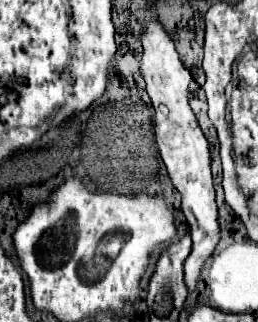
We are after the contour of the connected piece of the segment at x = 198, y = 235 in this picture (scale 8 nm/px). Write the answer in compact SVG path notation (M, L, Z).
M147 18L145 22L145 36L143 36L143 64L141 72L147 82L147 94L151 96L153 108L155 108L155 140L161 154L161 160L167 166L169 178L173 186L181 192L183 202L183 214L187 218L193 248L191 254L185 260L185 284L189 294L197 290L199 274L213 254L215 246L221 240L219 232L219 216L217 216L217 204L215 204L215 190L213 190L213 178L211 178L211 156L209 156L209 144L201 132L201 126L189 106L187 88L191 82L191 72L183 66L179 60L179 54L173 46L173 40L163 30L163 26L155 18Z

